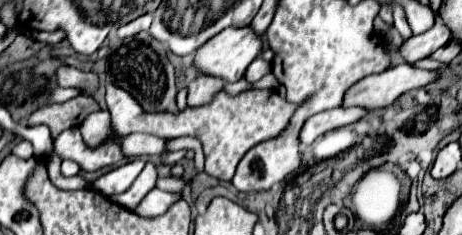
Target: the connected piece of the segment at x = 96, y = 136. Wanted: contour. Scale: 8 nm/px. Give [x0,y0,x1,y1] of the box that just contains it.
[79,109,111,145]

